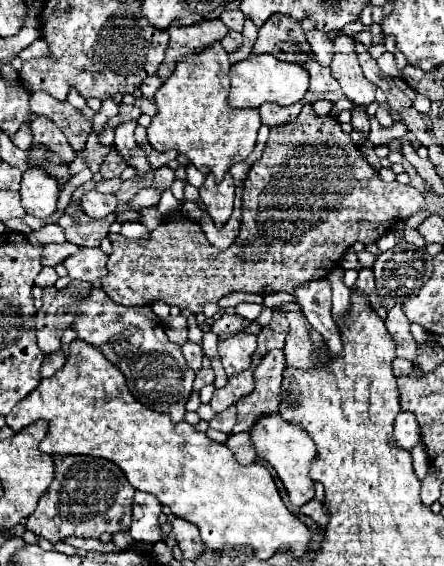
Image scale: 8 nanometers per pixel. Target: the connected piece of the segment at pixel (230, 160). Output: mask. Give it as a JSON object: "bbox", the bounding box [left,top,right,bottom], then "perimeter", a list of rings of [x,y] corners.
{"bbox":[147,43,261,181],"perimeter":[[[221,43],[209,45],[201,53],[185,55],[175,63],[173,73],[155,93],[157,115],[147,127],[147,137],[153,149],[179,151],[203,173],[213,173],[217,181],[229,171],[231,165],[245,161],[255,147],[257,131],[261,127],[261,115],[257,109],[233,109],[229,107],[229,55]]]}

